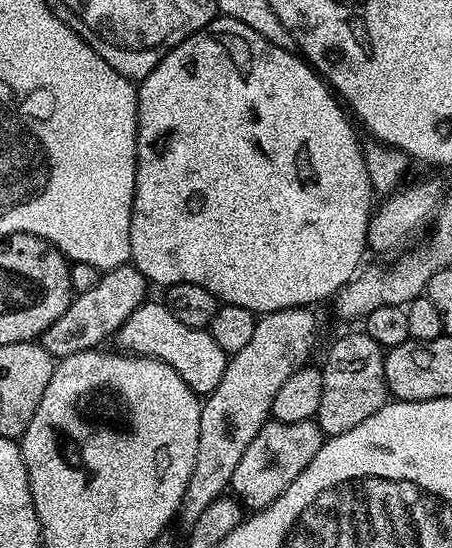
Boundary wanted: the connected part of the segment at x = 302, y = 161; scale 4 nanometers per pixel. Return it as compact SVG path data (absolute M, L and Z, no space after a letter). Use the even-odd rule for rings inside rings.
M216 16L207 26L200 28L192 36L185 38L180 44L176 44L176 48L169 50L168 53L158 61L156 68L152 68L150 75L141 79L140 85L137 87L137 92L138 167L136 168L134 207L132 208L132 220L130 221L130 262L146 277L147 283L154 285L155 282L159 288L165 288L177 282L200 284L200 288L208 288L208 292L215 294L219 303L227 306L248 308L254 311L255 315L261 316L263 314L270 314L273 310L290 310L294 306L310 308L315 305L313 302L322 302L325 298L326 301L333 299L339 288L358 273L364 262L362 253L367 253L368 250L366 233L368 232L368 224L370 223L370 215L372 213L372 205L370 206L372 187L368 180L368 168L364 164L364 156L362 155L363 143L361 141L358 142L357 136L354 135L355 123L353 121L350 123L349 120L346 119L347 111L344 109L343 103L335 97L331 87L327 85L322 75L319 74L305 58L299 56L294 50L285 50L276 44L272 44L268 40L264 40L264 36L252 32L252 28L248 28L248 24L240 24L240 20L227 18L225 16Z

